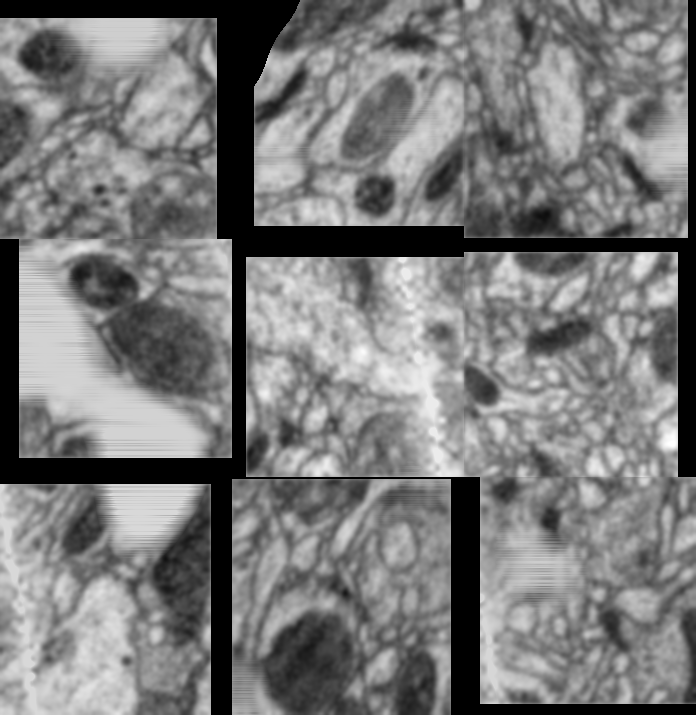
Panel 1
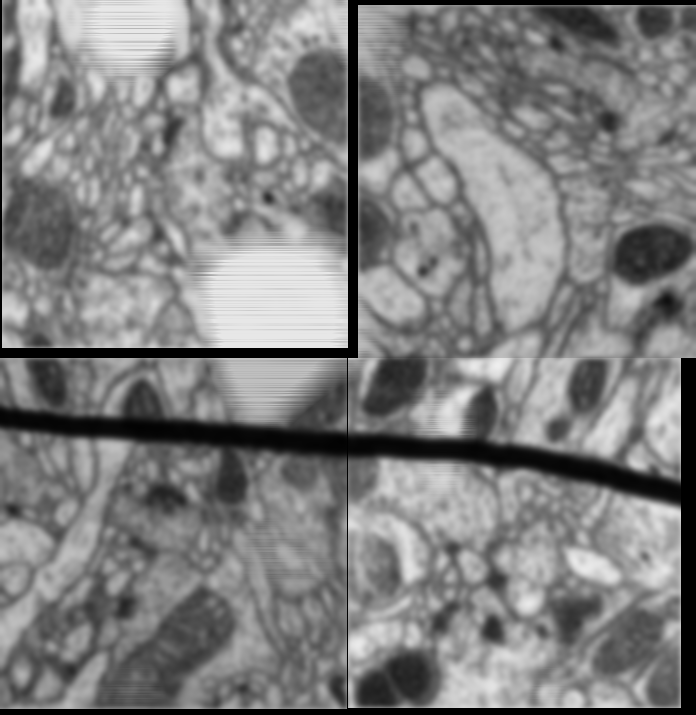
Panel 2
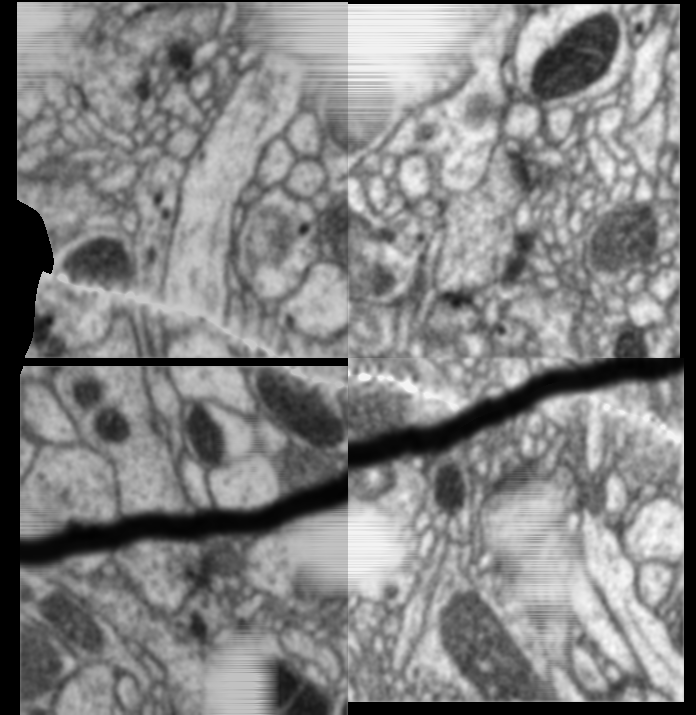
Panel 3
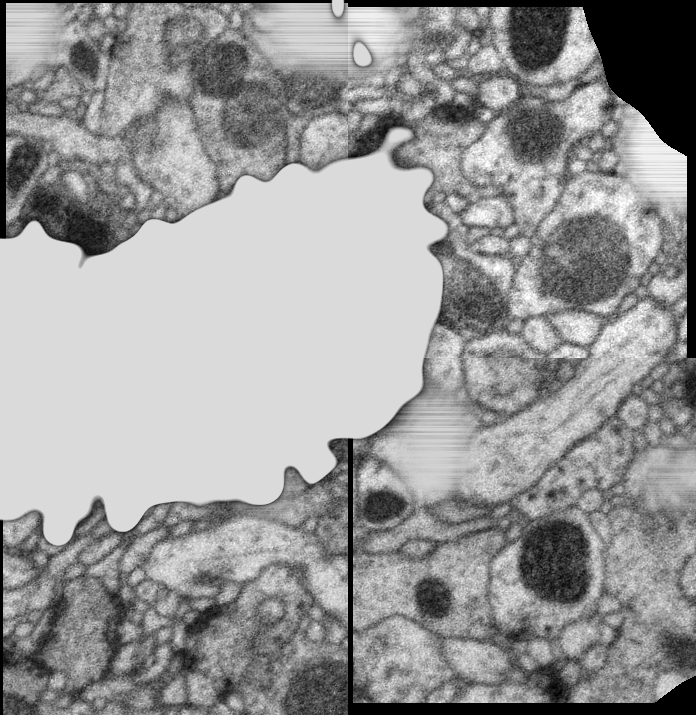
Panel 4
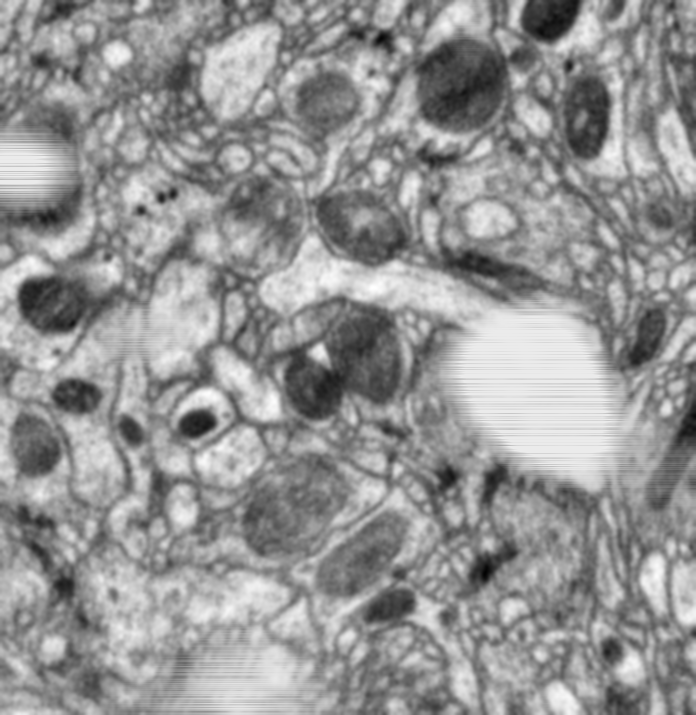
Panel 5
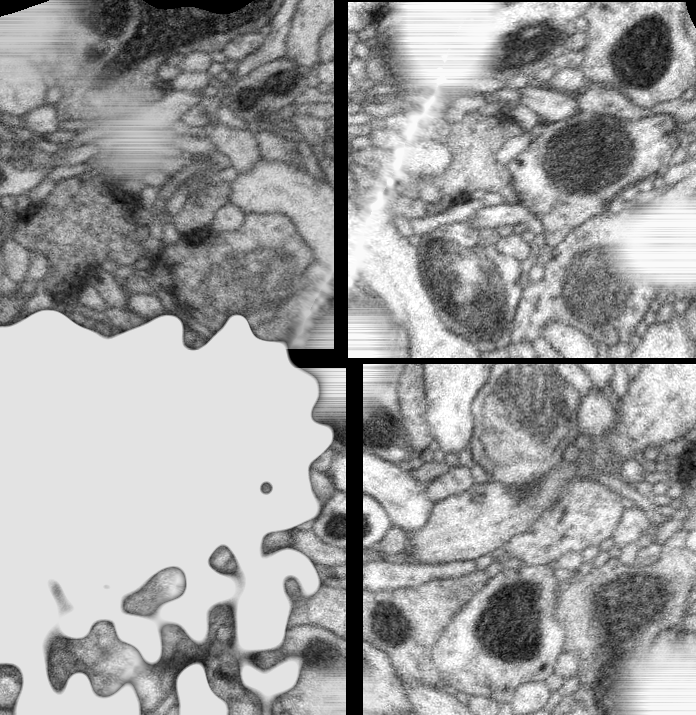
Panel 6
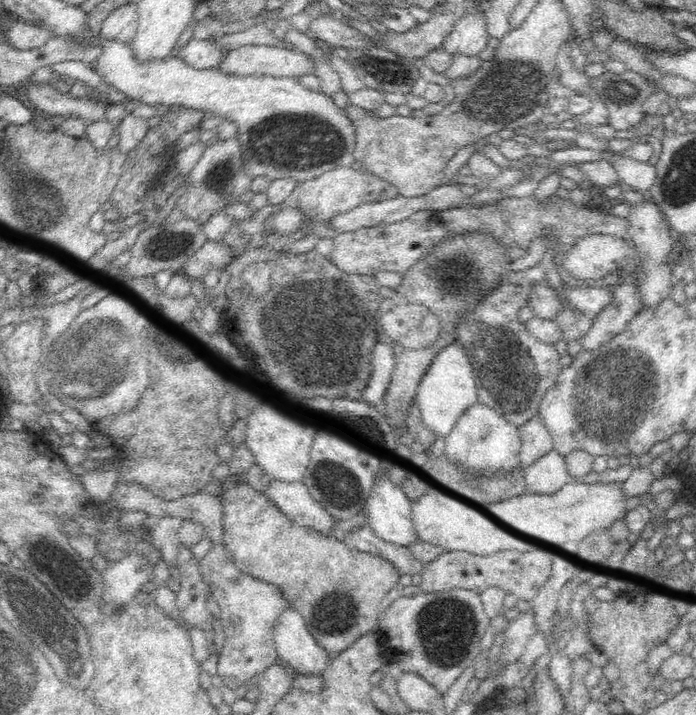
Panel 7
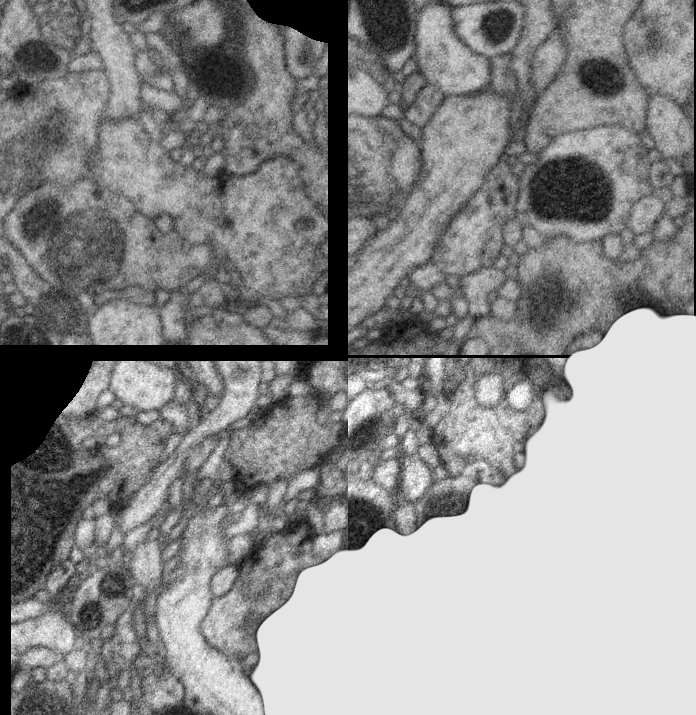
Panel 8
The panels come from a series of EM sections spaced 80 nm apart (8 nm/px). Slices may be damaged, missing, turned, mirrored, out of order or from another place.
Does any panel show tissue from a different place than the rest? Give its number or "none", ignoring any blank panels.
none

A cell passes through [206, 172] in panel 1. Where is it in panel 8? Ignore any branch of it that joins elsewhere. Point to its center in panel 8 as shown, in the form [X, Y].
[222, 690]

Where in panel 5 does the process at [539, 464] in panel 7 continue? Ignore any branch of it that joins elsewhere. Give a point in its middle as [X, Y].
[235, 158]

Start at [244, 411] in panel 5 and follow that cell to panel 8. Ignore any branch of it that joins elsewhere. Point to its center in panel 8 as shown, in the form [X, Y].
[448, 65]

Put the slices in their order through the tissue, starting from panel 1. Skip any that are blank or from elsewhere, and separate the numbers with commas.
1, 5, 6, 8, 4, 3, 2, 7

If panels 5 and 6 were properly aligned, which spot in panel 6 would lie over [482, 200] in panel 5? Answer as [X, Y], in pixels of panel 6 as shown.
[451, 161]

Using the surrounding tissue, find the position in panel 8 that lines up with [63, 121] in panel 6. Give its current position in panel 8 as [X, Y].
[174, 428]

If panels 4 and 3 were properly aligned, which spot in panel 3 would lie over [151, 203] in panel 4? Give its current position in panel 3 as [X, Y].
[264, 607]

